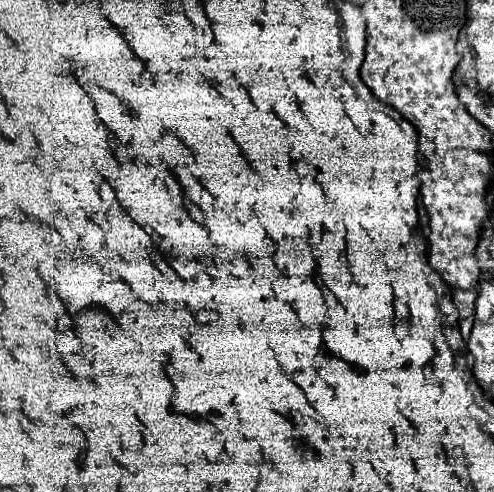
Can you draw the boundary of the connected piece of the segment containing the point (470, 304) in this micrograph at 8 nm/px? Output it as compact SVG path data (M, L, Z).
M454 290L454 304L458 308L460 320L468 318L470 314L474 314L474 298L478 296L476 290Z

